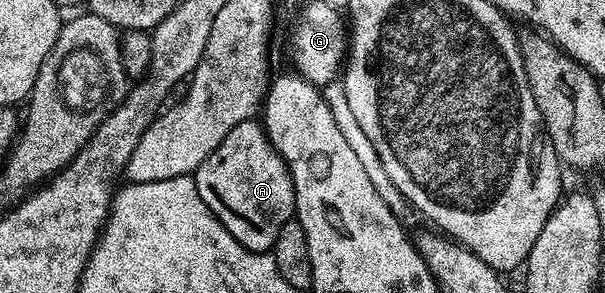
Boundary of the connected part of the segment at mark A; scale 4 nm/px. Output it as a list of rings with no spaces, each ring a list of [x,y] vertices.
[[[252,118],[234,126],[225,140],[203,162],[193,173],[193,179],[197,186],[197,194],[209,206],[209,210],[219,219],[221,226],[254,252],[270,253],[277,242],[277,234],[281,234],[281,226],[289,222],[295,216],[295,187],[293,178],[287,169],[287,163],[275,152],[275,148],[269,142],[267,133],[258,119]]]

